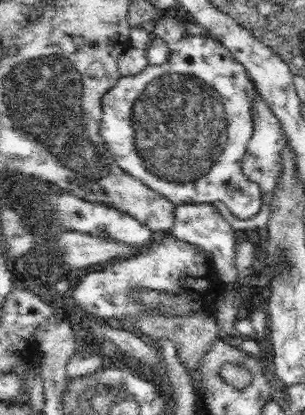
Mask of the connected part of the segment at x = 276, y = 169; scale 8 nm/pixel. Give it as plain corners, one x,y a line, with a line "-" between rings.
257,95
255,103
253,103
253,115
254,115
254,127
253,137
248,141
245,157
243,157
243,174
259,185
262,191
262,206
257,212
254,219
237,221
237,218
230,212
230,209
220,200
214,203
215,209
221,212
221,215
233,225
233,229
253,229
253,227
267,227
268,217
271,213
271,202
274,196
274,191
278,188
278,181
280,176
280,157
282,155
282,149
288,142
285,132
282,130
281,123
277,120
276,115
272,112
272,109
268,106
268,103

